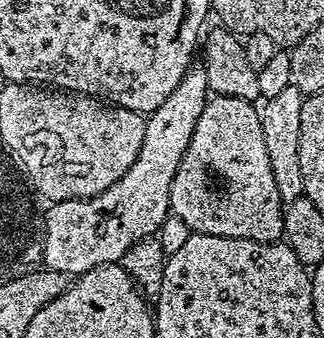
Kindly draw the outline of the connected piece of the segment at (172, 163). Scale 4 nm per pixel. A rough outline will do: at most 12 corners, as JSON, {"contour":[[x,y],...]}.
{"contour":[[203,66],[92,199],[53,202],[43,266],[79,277],[151,239],[210,92]]}

